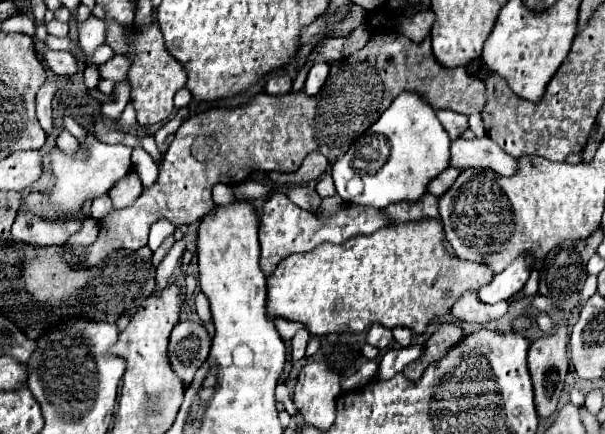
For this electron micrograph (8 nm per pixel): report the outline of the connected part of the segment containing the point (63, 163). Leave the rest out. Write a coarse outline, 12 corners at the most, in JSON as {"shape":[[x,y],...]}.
{"shape":[[87,135],[73,157],[51,151],[49,203],[75,217],[131,171],[131,147]]}

